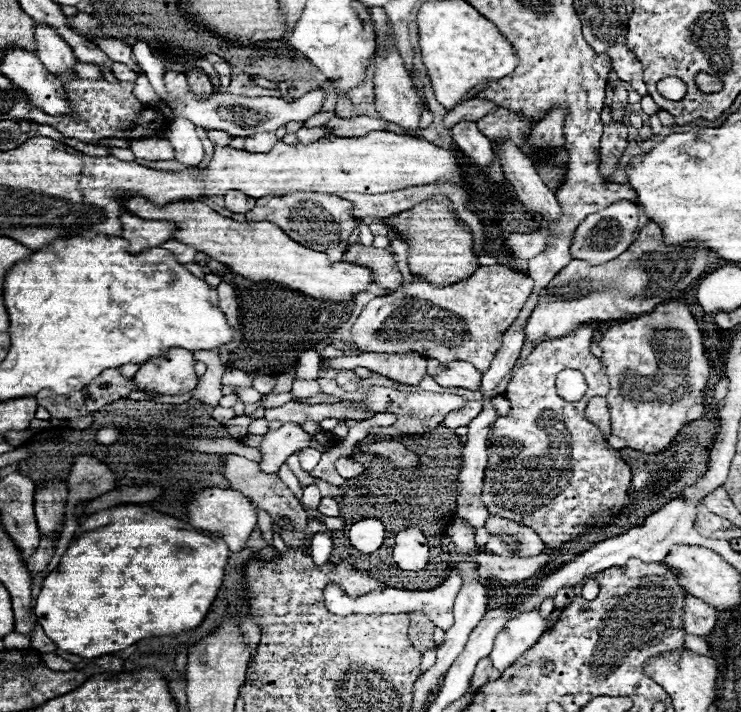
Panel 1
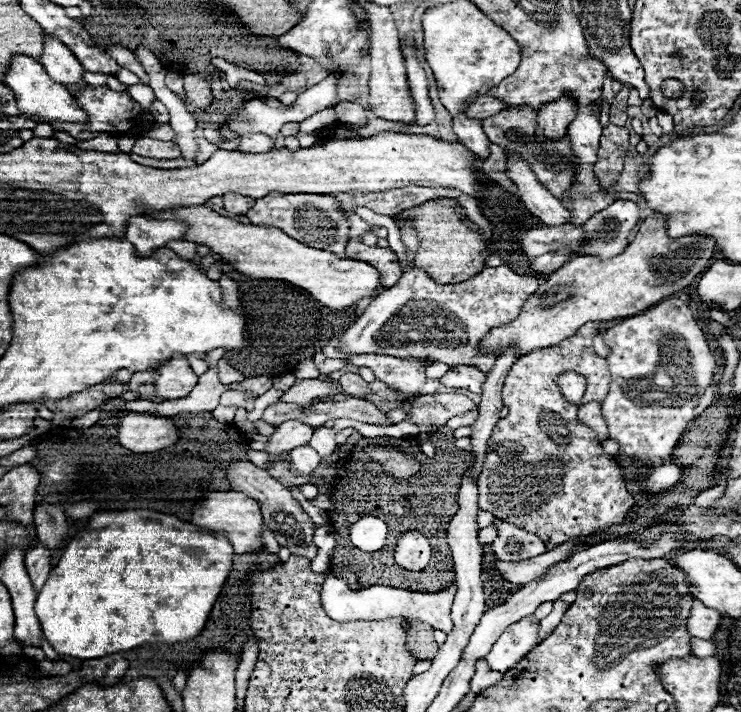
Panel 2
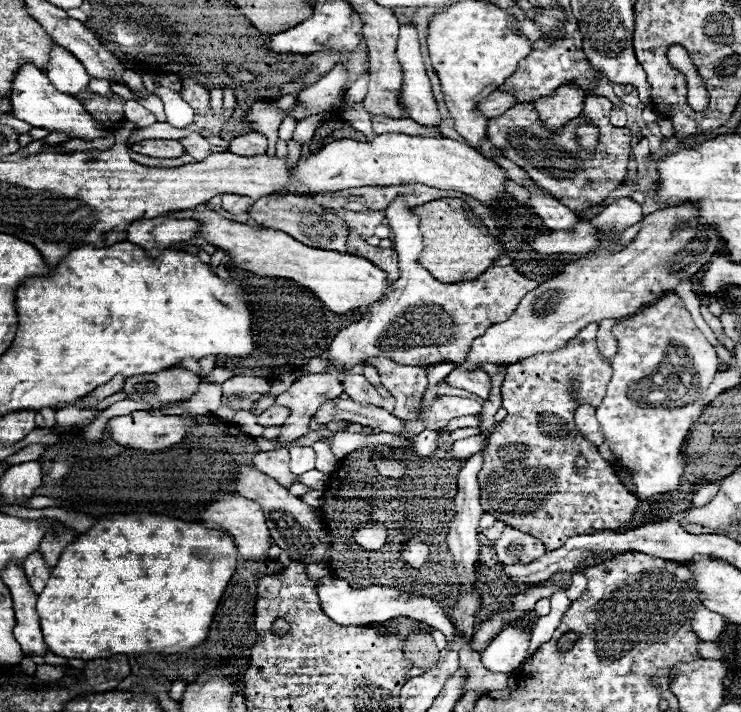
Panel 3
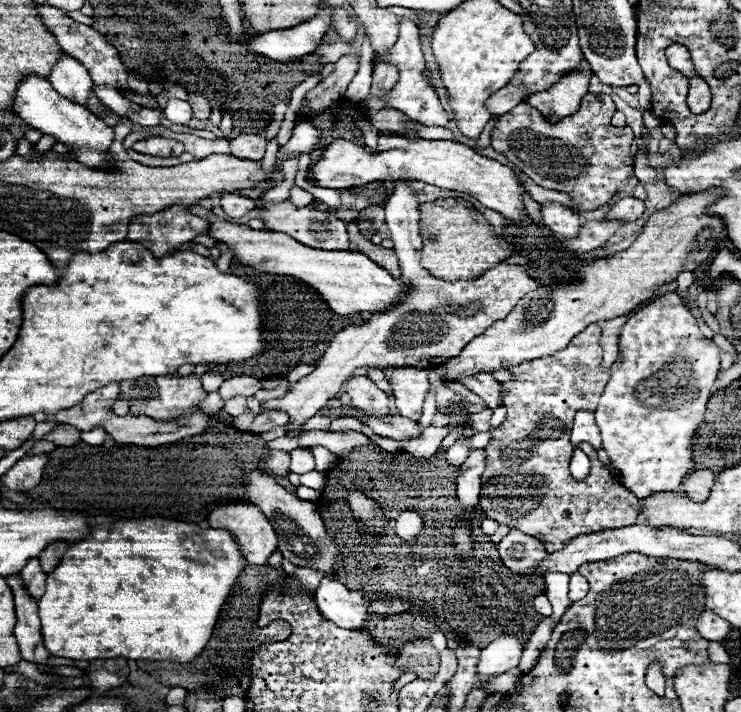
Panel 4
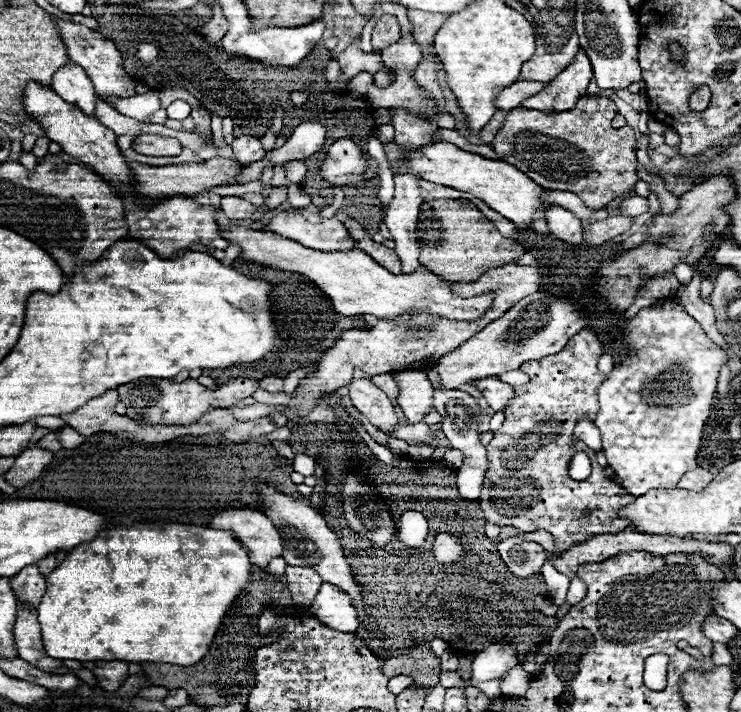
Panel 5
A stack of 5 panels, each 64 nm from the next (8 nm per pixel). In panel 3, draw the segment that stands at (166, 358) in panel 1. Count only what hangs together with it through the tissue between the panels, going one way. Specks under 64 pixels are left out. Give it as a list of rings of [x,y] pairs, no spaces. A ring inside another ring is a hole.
[[[170,368],[168,372],[132,376],[124,384],[124,392],[130,400],[144,400],[150,404],[170,404],[192,398],[198,390],[200,376],[182,368]]]

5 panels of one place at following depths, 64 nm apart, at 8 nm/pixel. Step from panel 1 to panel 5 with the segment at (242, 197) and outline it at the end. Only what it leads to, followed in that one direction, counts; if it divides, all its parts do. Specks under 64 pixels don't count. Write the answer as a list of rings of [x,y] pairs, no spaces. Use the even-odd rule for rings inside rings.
[[[224,196],[220,208],[222,208],[222,212],[224,212],[228,218],[232,218],[232,220],[246,218],[246,216],[250,216],[250,214],[256,210],[254,204],[250,204],[250,202],[244,200],[244,198],[238,198],[238,196]]]

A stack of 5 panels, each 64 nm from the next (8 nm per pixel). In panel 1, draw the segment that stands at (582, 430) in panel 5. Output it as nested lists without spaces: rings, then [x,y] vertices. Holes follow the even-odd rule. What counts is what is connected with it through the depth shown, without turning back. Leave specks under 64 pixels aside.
[[[594,396],[586,406],[588,420],[600,428],[604,436],[610,436],[610,416],[608,416],[608,402],[604,396]]]

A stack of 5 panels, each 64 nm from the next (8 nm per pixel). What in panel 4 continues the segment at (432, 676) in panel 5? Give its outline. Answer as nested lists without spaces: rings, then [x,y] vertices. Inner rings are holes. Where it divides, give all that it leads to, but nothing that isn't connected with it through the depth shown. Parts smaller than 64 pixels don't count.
[[[416,638],[402,648],[402,654],[396,664],[406,672],[416,672],[418,678],[430,678],[438,670],[440,656],[438,650],[432,646],[430,638]]]

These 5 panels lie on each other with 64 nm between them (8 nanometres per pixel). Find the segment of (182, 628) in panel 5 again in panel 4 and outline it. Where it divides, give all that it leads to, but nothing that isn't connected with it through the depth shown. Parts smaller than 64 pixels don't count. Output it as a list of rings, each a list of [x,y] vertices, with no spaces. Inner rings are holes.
[[[136,518],[136,520],[120,520],[112,524],[98,524],[90,530],[90,536],[84,540],[70,544],[70,548],[64,552],[64,558],[60,564],[48,574],[46,580],[46,592],[38,600],[38,612],[42,620],[42,636],[44,646],[52,656],[70,658],[70,660],[94,660],[94,658],[132,658],[132,660],[176,660],[176,662],[190,662],[194,660],[206,642],[210,640],[210,634],[214,630],[218,612],[224,604],[224,600],[230,594],[232,584],[238,580],[242,568],[246,566],[246,560],[240,554],[238,544],[234,542],[232,534],[226,530],[216,528],[200,528],[198,524],[170,520],[168,518]]]

